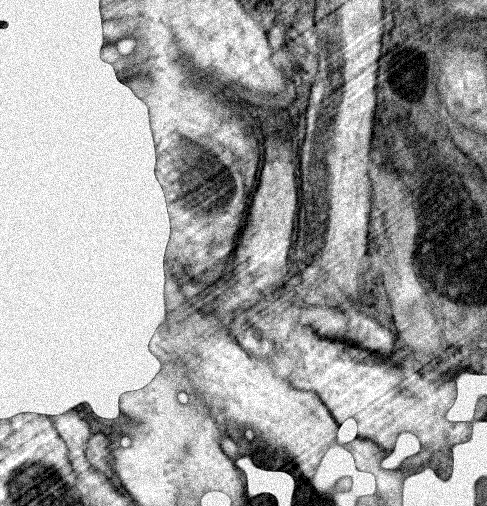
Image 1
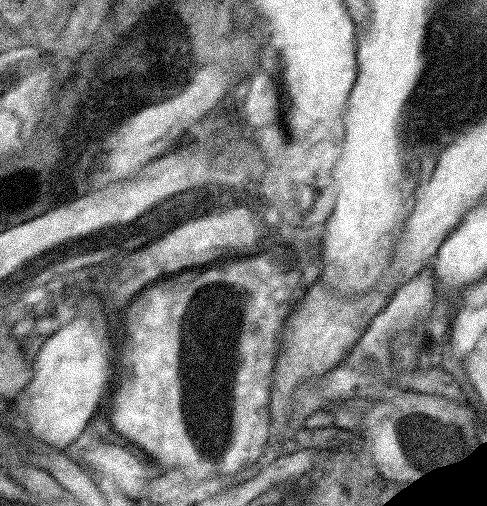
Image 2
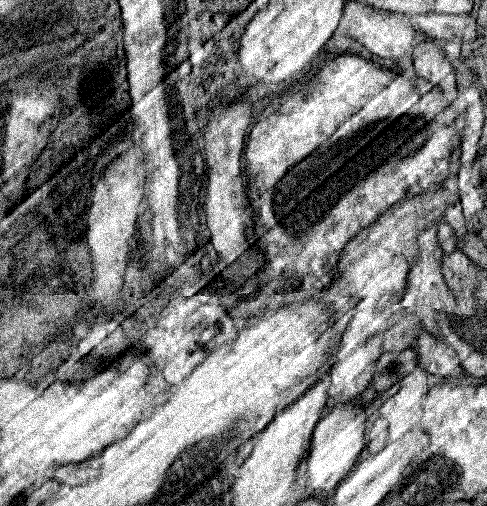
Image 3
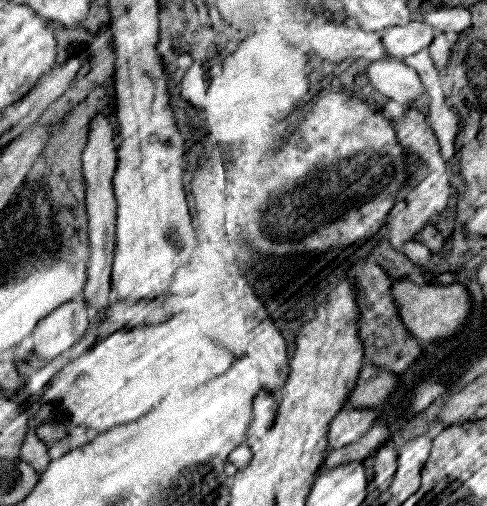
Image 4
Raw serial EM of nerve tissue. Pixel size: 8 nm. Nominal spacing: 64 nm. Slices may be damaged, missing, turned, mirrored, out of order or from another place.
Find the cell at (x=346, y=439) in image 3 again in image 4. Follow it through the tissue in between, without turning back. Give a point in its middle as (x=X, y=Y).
(x=332, y=502)

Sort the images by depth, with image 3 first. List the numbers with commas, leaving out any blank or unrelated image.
3, 2, 1, 4

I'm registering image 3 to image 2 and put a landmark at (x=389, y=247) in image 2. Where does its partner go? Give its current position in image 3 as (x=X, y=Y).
(x=289, y=382)

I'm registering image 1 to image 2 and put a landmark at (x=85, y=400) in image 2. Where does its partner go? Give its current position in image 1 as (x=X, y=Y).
(x=191, y=31)

